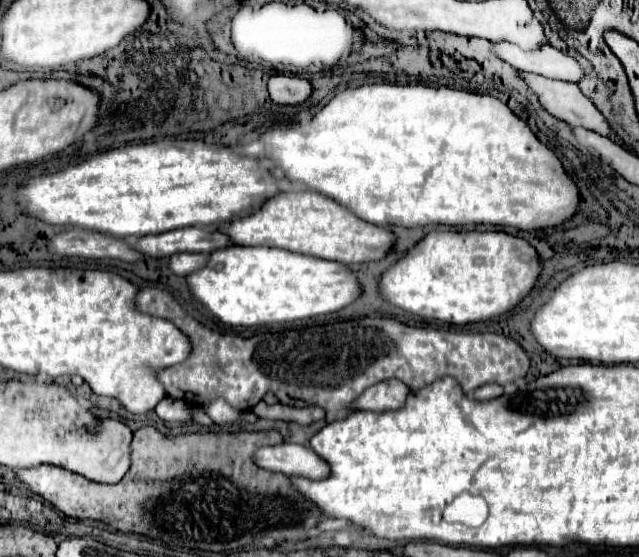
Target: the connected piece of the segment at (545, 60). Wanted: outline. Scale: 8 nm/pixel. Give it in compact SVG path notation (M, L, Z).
M492 43L492 53L518 71L538 73L548 79L562 79L578 83L582 77L580 65L554 47L540 47L540 51L524 51L514 43Z

